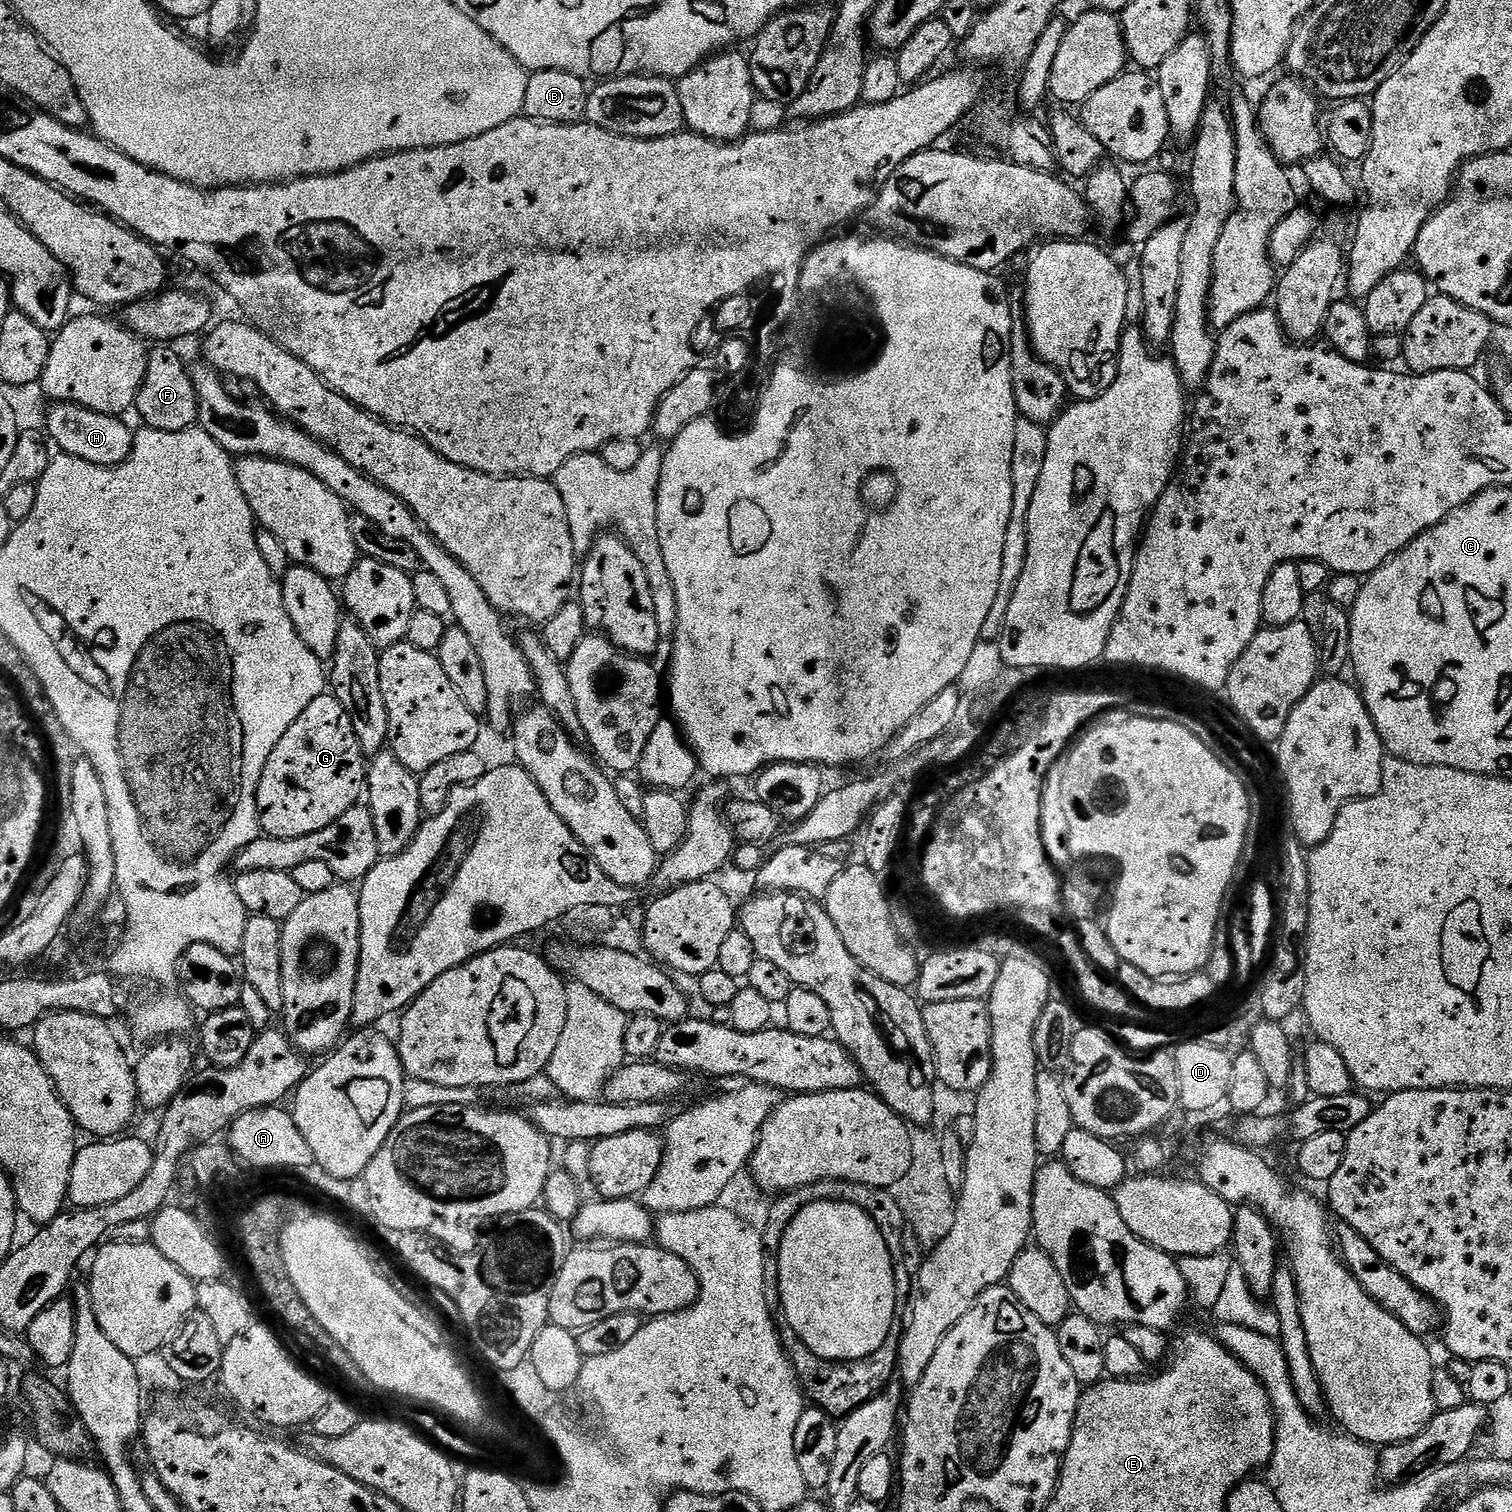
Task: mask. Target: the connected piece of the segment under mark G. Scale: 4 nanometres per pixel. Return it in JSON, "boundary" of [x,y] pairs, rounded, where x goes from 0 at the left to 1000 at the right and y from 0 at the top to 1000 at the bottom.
{"boundary":[[[211,460],[187,485],[187,491],[181,493],[181,499],[173,509],[169,526],[173,551],[181,554],[200,554],[200,552],[216,549],[229,536],[236,534],[241,524],[242,501],[237,493],[234,480],[222,460]]]}

